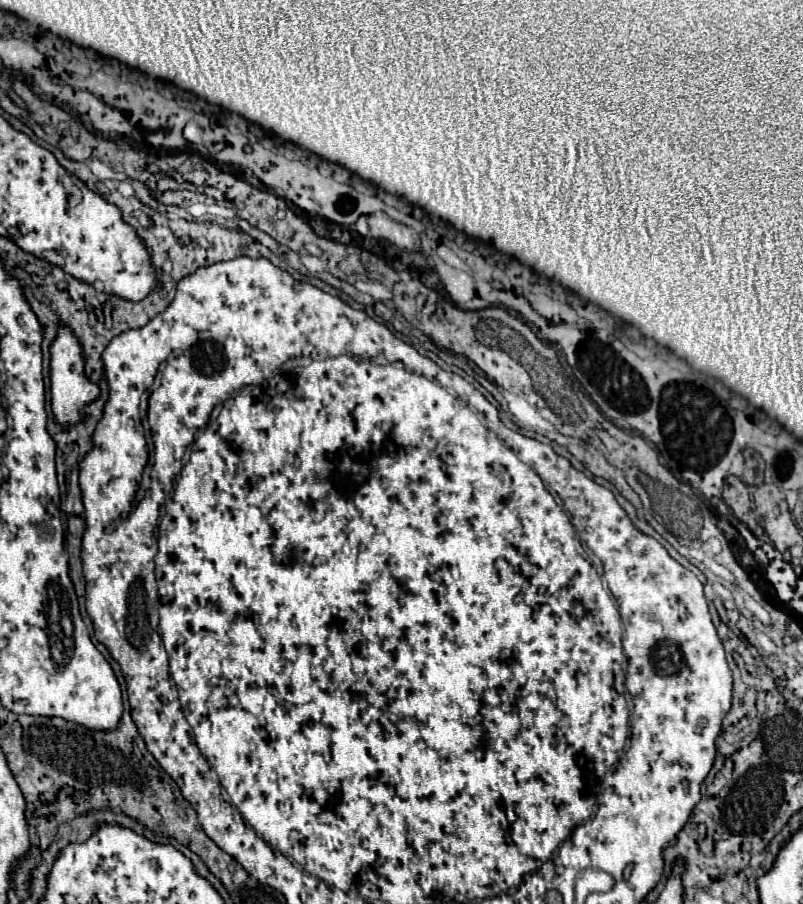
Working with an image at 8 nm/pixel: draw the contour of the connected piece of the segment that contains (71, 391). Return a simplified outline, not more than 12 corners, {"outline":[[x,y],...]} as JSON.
{"outline":[[71,329],[51,345],[51,407],[61,425],[99,397]]}

